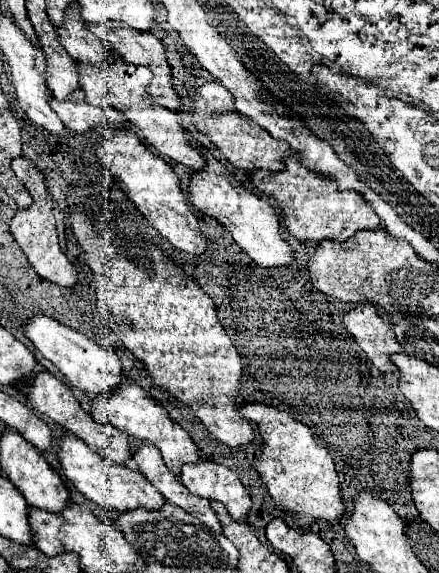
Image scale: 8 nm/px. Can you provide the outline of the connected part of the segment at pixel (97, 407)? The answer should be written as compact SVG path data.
M120 383L108 397L106 395L96 395L90 403L92 407L92 415L100 421L100 423L108 423L108 425L114 425L118 427L120 431L128 433L130 437L136 437L136 439L144 439L144 441L150 441L154 443L160 453L162 453L162 459L166 463L166 467L178 475L180 473L180 467L182 463L194 463L198 461L200 453L198 453L198 447L194 445L194 441L190 439L188 431L184 431L176 421L172 421L168 417L168 413L156 403L149 393L144 391L142 387L134 385L134 383Z

